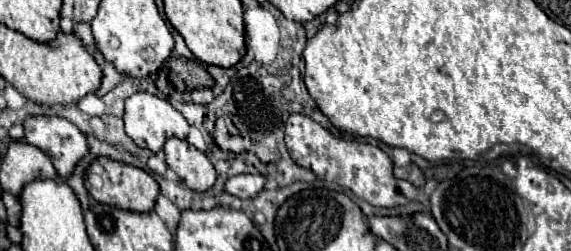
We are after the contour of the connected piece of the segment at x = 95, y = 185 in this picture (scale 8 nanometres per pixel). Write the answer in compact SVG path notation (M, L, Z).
M106 157L96 159L90 167L86 168L84 184L89 195L92 195L96 201L112 205L116 209L128 209L134 213L152 211L156 205L156 197L160 195L160 185L156 183L156 179L150 173L146 173L144 169L126 165L126 163L106 159Z

